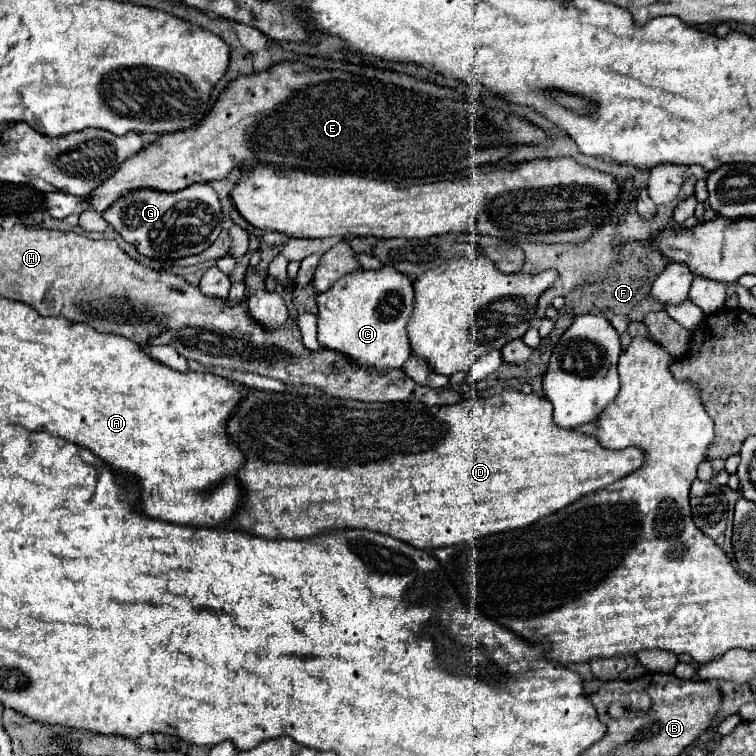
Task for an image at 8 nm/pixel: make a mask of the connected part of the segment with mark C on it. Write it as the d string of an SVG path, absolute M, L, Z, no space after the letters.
M382 266L378 270L358 270L356 274L346 274L330 290L318 292L318 342L328 350L338 350L350 356L354 362L364 366L384 368L402 368L412 348L408 346L408 318L414 306L414 286L408 276L392 270L392 266Z

